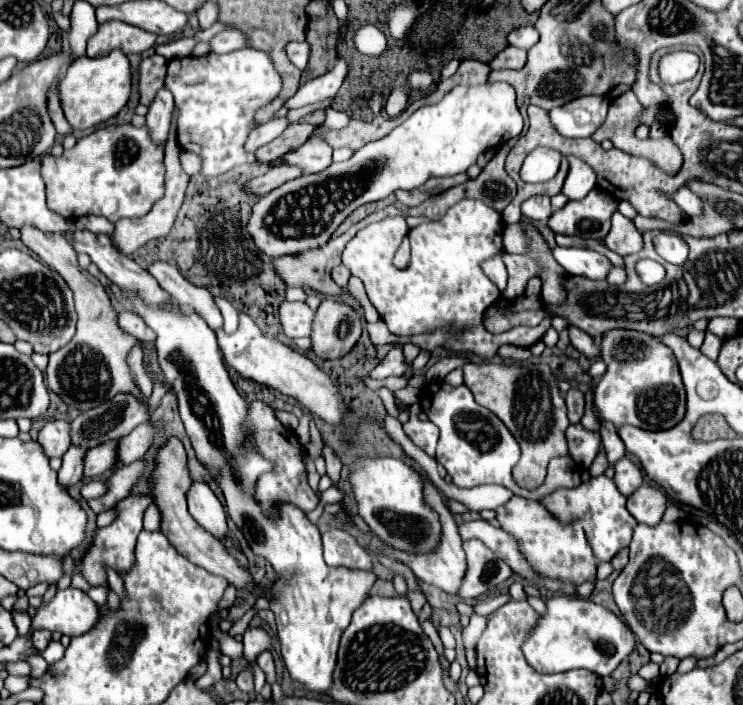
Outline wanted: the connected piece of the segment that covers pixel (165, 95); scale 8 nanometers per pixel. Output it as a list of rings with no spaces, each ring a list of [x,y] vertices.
[[[160,88],[154,96],[154,100],[148,104],[146,124],[150,128],[152,140],[164,144],[168,138],[168,126],[170,126],[170,114],[172,114],[172,92],[166,88]]]

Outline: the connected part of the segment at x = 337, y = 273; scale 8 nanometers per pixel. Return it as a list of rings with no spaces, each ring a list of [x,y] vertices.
[[[340,264],[340,266],[336,266],[334,270],[332,270],[332,278],[334,278],[334,282],[340,286],[340,288],[344,288],[346,284],[348,284],[348,278],[350,278],[352,274],[350,274],[350,270],[344,266],[344,264]]]

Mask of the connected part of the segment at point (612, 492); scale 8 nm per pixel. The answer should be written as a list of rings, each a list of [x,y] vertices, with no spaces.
[[[604,474],[582,482],[576,488],[558,488],[552,494],[540,498],[540,502],[560,524],[572,524],[576,520],[584,522],[584,532],[596,562],[610,562],[610,558],[614,558],[622,548],[628,548],[632,540],[632,528],[636,526],[636,520],[626,510],[626,496],[620,494],[614,480],[606,478]]]

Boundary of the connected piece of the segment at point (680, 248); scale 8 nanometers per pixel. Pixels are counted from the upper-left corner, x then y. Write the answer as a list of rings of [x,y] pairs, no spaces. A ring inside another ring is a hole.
[[[660,232],[654,238],[654,248],[664,260],[684,260],[688,258],[688,244],[676,232]]]

